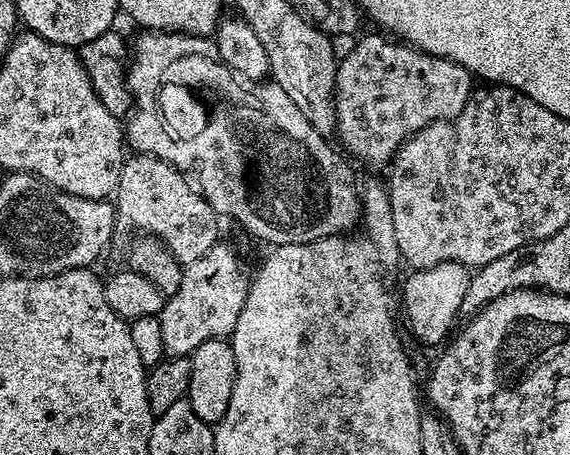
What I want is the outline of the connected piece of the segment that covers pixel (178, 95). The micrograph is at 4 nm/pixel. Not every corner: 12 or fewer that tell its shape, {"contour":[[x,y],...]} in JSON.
{"contour":[[138,33],[125,140],[267,246],[347,234],[361,188],[214,39]]}

